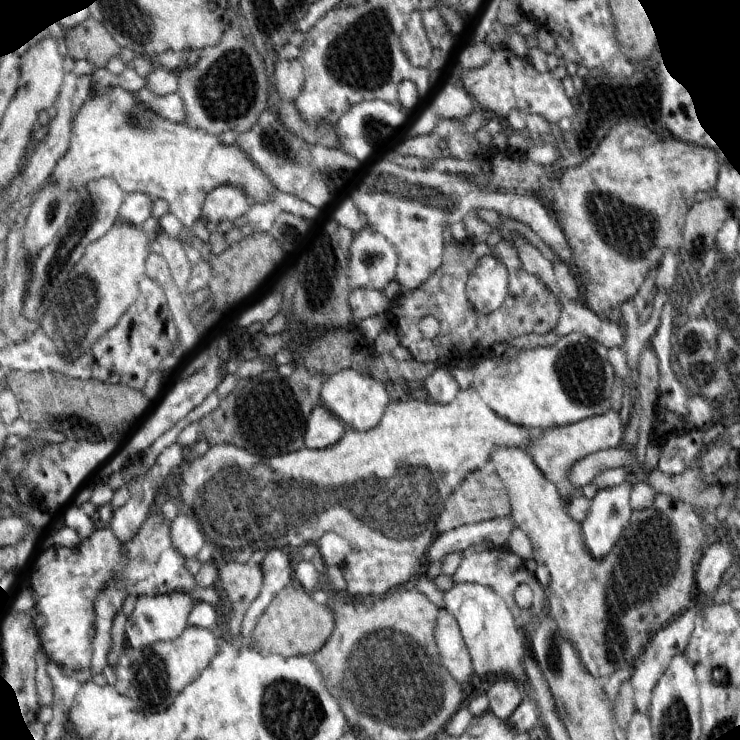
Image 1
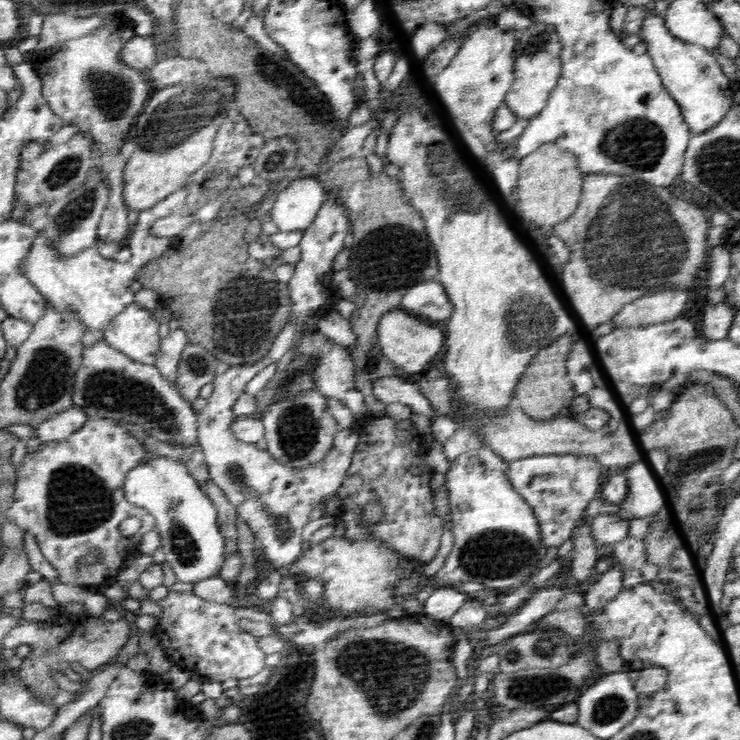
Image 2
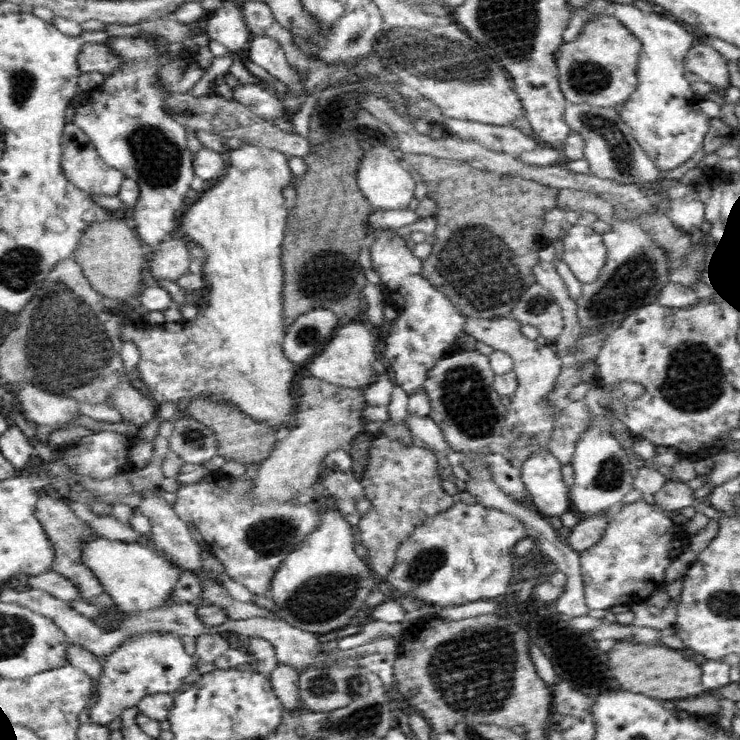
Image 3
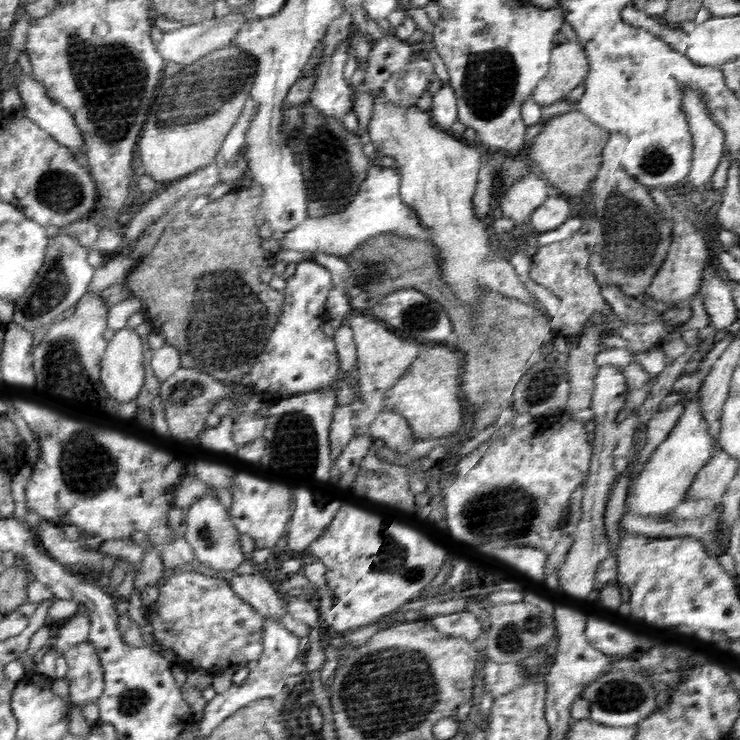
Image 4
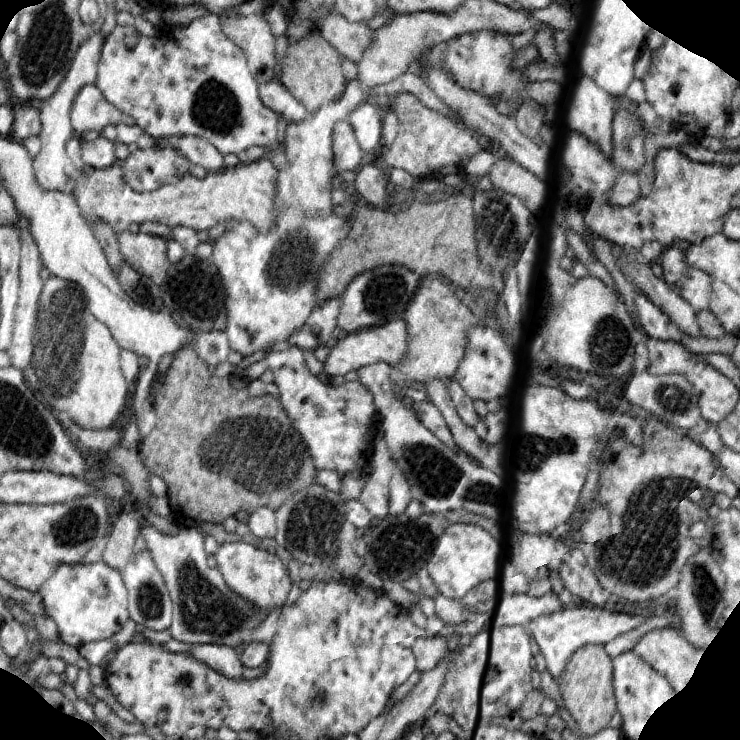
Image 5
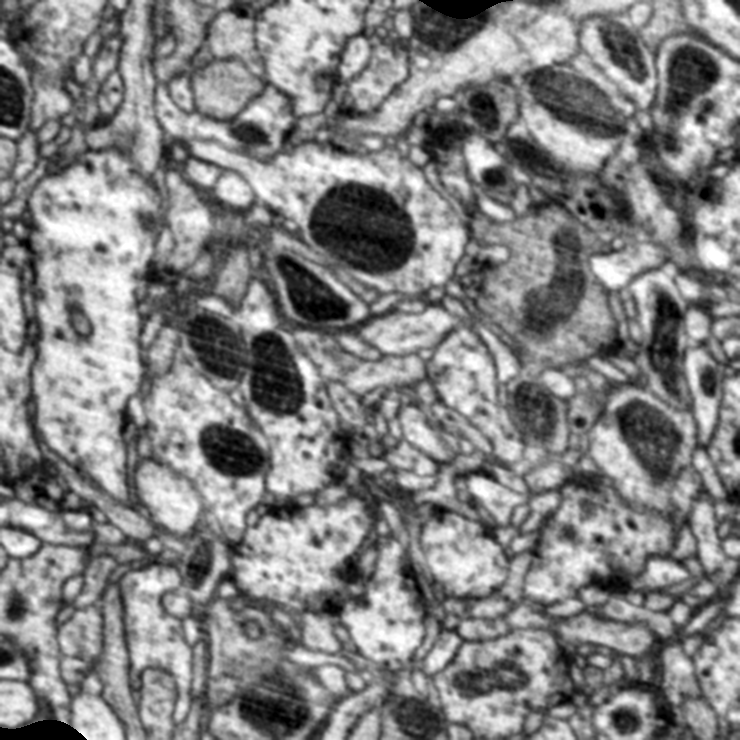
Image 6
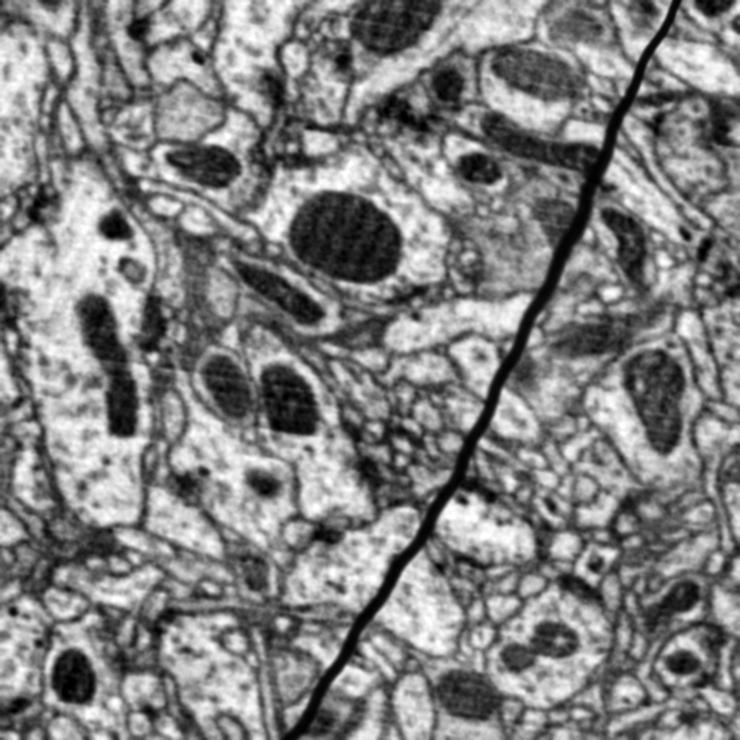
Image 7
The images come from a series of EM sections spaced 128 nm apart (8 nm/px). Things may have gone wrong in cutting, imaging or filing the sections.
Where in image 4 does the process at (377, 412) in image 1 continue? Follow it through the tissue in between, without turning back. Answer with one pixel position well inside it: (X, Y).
(381, 359)

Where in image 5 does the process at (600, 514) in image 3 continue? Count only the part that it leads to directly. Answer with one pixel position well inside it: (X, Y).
(518, 610)

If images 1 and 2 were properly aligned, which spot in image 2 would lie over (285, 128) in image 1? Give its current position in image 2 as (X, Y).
(105, 405)

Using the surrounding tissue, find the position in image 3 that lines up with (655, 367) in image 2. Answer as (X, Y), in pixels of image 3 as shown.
(90, 476)

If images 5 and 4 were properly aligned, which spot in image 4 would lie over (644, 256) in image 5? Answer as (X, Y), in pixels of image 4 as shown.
(599, 577)

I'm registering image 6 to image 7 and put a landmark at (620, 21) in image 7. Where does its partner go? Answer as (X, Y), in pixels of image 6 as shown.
(670, 64)

